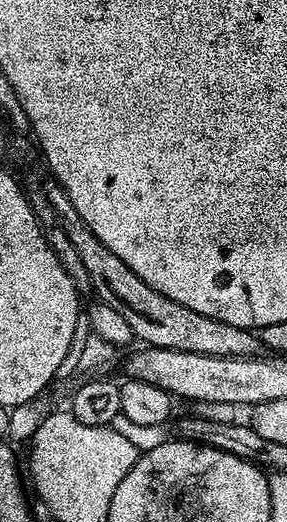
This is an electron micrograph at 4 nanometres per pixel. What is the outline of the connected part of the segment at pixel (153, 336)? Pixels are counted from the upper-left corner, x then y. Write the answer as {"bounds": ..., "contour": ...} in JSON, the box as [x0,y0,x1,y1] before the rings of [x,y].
{"bounds":[44,180,260,358],"contour":[[[50,180],[44,189],[48,196],[48,204],[57,225],[64,228],[64,236],[68,236],[68,244],[76,248],[76,256],[80,256],[80,264],[84,264],[84,272],[88,272],[90,290],[98,293],[97,301],[108,308],[116,308],[124,320],[132,328],[135,339],[146,346],[172,348],[176,352],[200,352],[204,356],[232,356],[233,358],[248,358],[257,355],[260,342],[251,331],[224,324],[220,320],[212,320],[212,316],[204,316],[200,312],[192,312],[192,308],[184,308],[184,304],[176,304],[176,300],[168,300],[156,288],[144,284],[112,248],[104,248],[98,237],[80,220],[80,212],[72,208],[72,200],[57,182]]]}

